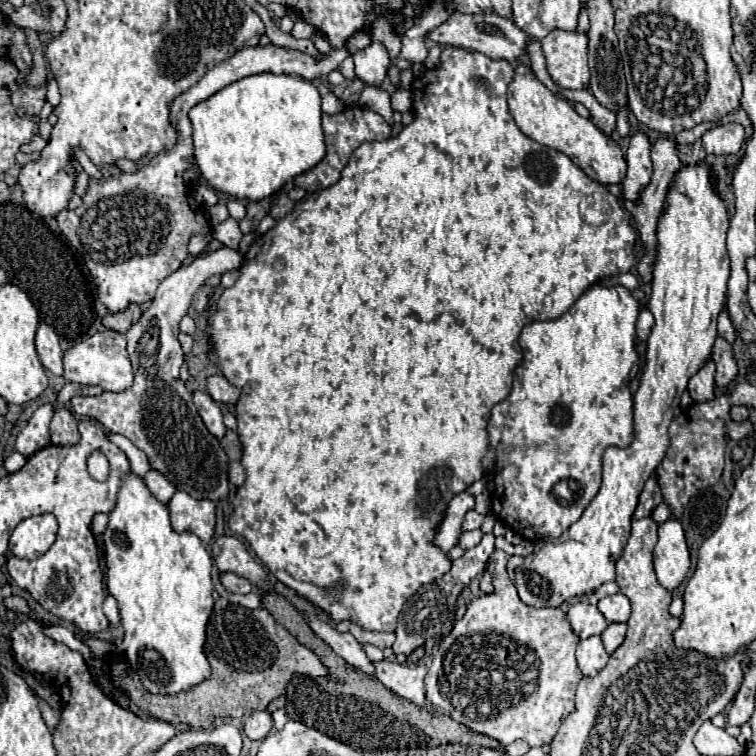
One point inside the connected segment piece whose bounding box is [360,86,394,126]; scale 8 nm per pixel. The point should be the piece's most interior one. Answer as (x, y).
(376, 99)

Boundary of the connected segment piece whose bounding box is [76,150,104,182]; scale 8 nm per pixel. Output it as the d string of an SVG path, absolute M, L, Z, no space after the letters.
M76 150L76 160L82 164L82 168L84 168L84 172L86 172L88 176L96 178L98 182L104 182L104 174L100 172L100 168L98 168L98 166L94 166L94 164L90 162L90 158L88 158L82 150Z

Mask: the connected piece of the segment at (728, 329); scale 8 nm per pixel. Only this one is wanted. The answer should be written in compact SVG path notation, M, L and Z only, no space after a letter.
M722 312L720 318L718 318L718 334L722 338L726 338L730 344L734 344L734 340L736 340L736 330L734 330L734 326L732 326L732 322L730 322L726 312Z

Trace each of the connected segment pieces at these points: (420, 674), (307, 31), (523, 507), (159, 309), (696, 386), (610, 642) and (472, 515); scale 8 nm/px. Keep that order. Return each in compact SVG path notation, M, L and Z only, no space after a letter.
M382 660L374 664L378 668L376 678L394 694L418 704L418 706L428 706L430 702L426 698L426 690L424 690L424 678L428 668L426 666L402 666L398 662L390 662L390 660Z
M298 20L298 22L294 24L292 36L294 36L294 38L310 38L314 32L316 32L316 28L314 28L310 22L306 22L306 20Z
M594 284L574 302L568 316L548 322L530 322L520 334L522 362L514 368L510 394L492 408L488 438L496 450L496 478L502 488L498 496L502 504L500 518L530 542L548 536L556 538L566 532L598 494L604 450L608 446L630 446L634 434L634 402L628 384L638 374L638 312L638 302L624 286L604 288Z
M224 246L216 252L198 256L192 264L180 266L176 272L172 272L168 278L164 278L158 286L158 292L156 292L150 308L146 312L142 312L140 320L136 324L132 324L126 332L128 354L130 354L132 370L134 370L134 384L122 392L116 392L116 394L102 392L100 396L72 398L72 404L76 404L76 408L78 408L78 414L100 422L108 432L124 434L136 448L140 448L148 456L148 462L154 470L164 474L176 486L176 490L188 492L196 500L206 498L206 500L216 502L216 500L228 496L228 490L230 490L228 488L228 458L226 458L224 450L220 448L220 442L206 430L206 426L200 420L198 410L192 402L192 392L186 388L186 384L178 376L180 366L184 362L184 352L178 342L178 332L180 332L178 326L180 326L180 320L188 314L192 296L204 284L204 280L214 274L222 276L230 270L236 270L236 268L240 268L240 264L242 264L242 256L236 250Z
M710 358L688 382L688 390L694 398L694 402L702 402L702 400L712 400L714 398L714 360Z
M616 622L616 624L608 624L608 628L602 632L602 642L604 642L604 648L606 648L606 652L608 654L612 654L620 644L622 644L622 640L624 640L624 636L626 636L626 624L622 622Z
M470 510L470 512L464 516L464 524L462 524L462 528L464 528L464 530L476 530L476 528L480 528L482 520L484 520L482 514Z

